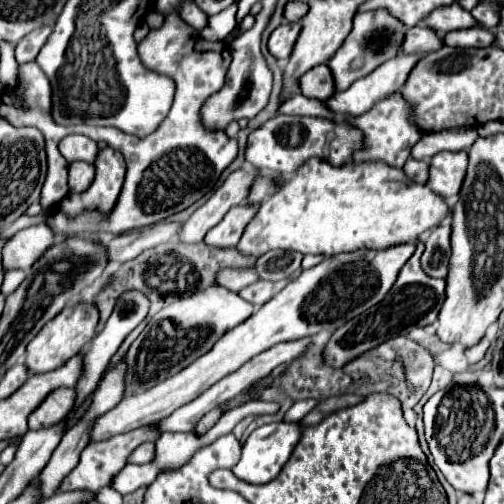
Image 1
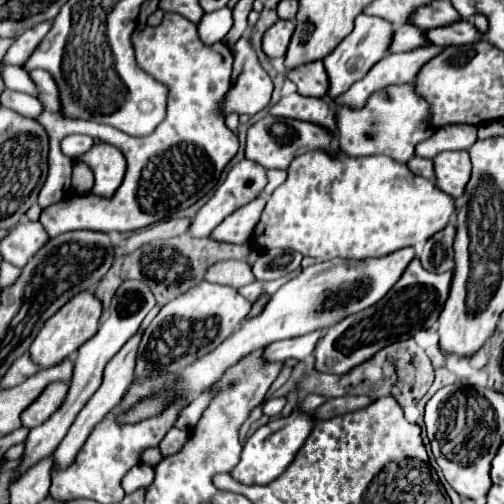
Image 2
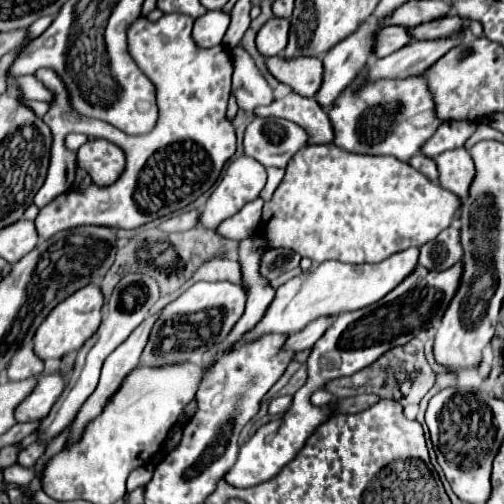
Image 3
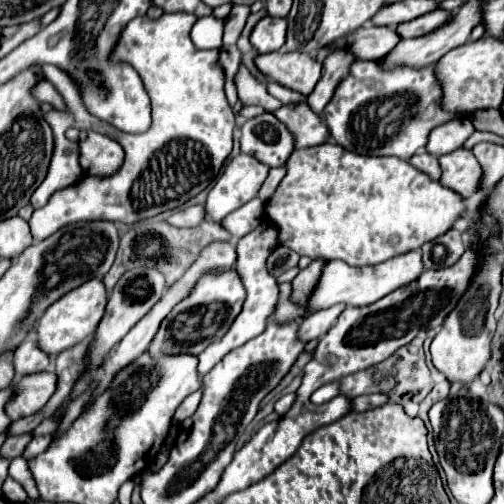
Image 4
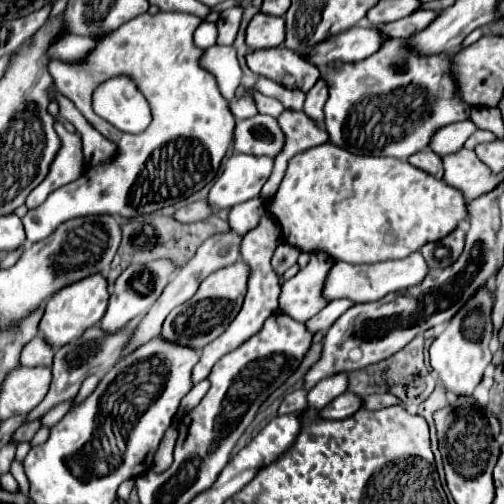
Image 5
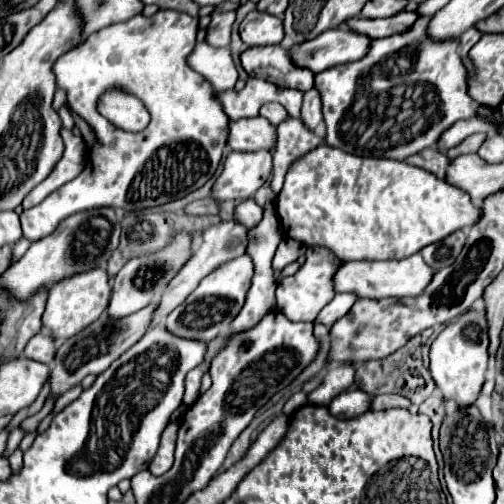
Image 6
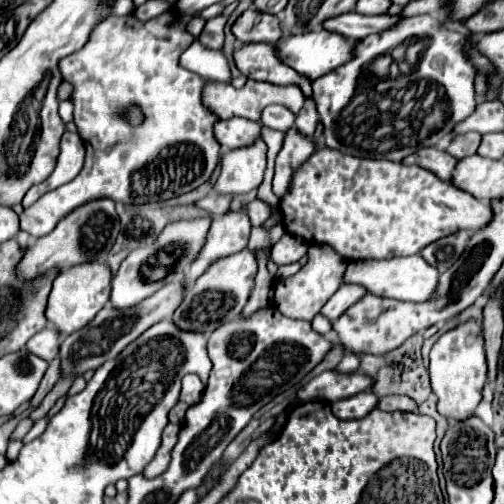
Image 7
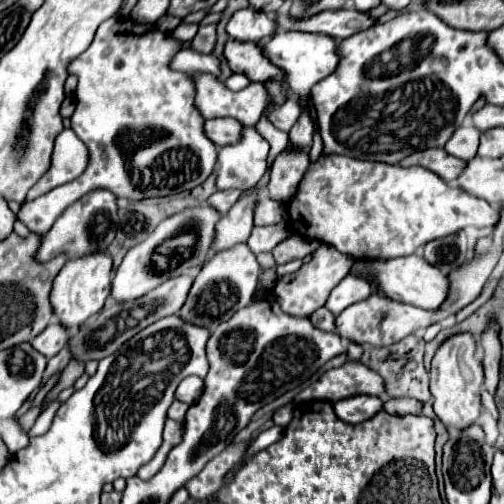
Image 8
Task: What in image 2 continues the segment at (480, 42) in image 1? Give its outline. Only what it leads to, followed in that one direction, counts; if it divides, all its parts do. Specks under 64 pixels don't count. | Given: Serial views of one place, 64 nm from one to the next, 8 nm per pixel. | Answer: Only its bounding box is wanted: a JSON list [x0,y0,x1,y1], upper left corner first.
[426,20,482,46]

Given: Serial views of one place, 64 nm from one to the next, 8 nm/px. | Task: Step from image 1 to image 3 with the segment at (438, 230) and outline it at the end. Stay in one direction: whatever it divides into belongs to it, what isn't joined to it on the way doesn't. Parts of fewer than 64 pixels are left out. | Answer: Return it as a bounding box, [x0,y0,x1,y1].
[420,226,462,270]

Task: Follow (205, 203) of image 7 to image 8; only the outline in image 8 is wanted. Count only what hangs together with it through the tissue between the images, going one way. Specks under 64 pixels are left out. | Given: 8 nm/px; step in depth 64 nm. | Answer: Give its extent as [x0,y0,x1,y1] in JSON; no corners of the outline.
[208,190,240,214]

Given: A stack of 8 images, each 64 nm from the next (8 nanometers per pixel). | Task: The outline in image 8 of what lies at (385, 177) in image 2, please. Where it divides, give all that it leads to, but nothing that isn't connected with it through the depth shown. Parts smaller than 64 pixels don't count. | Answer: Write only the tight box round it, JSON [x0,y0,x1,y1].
[286,154,500,260]

